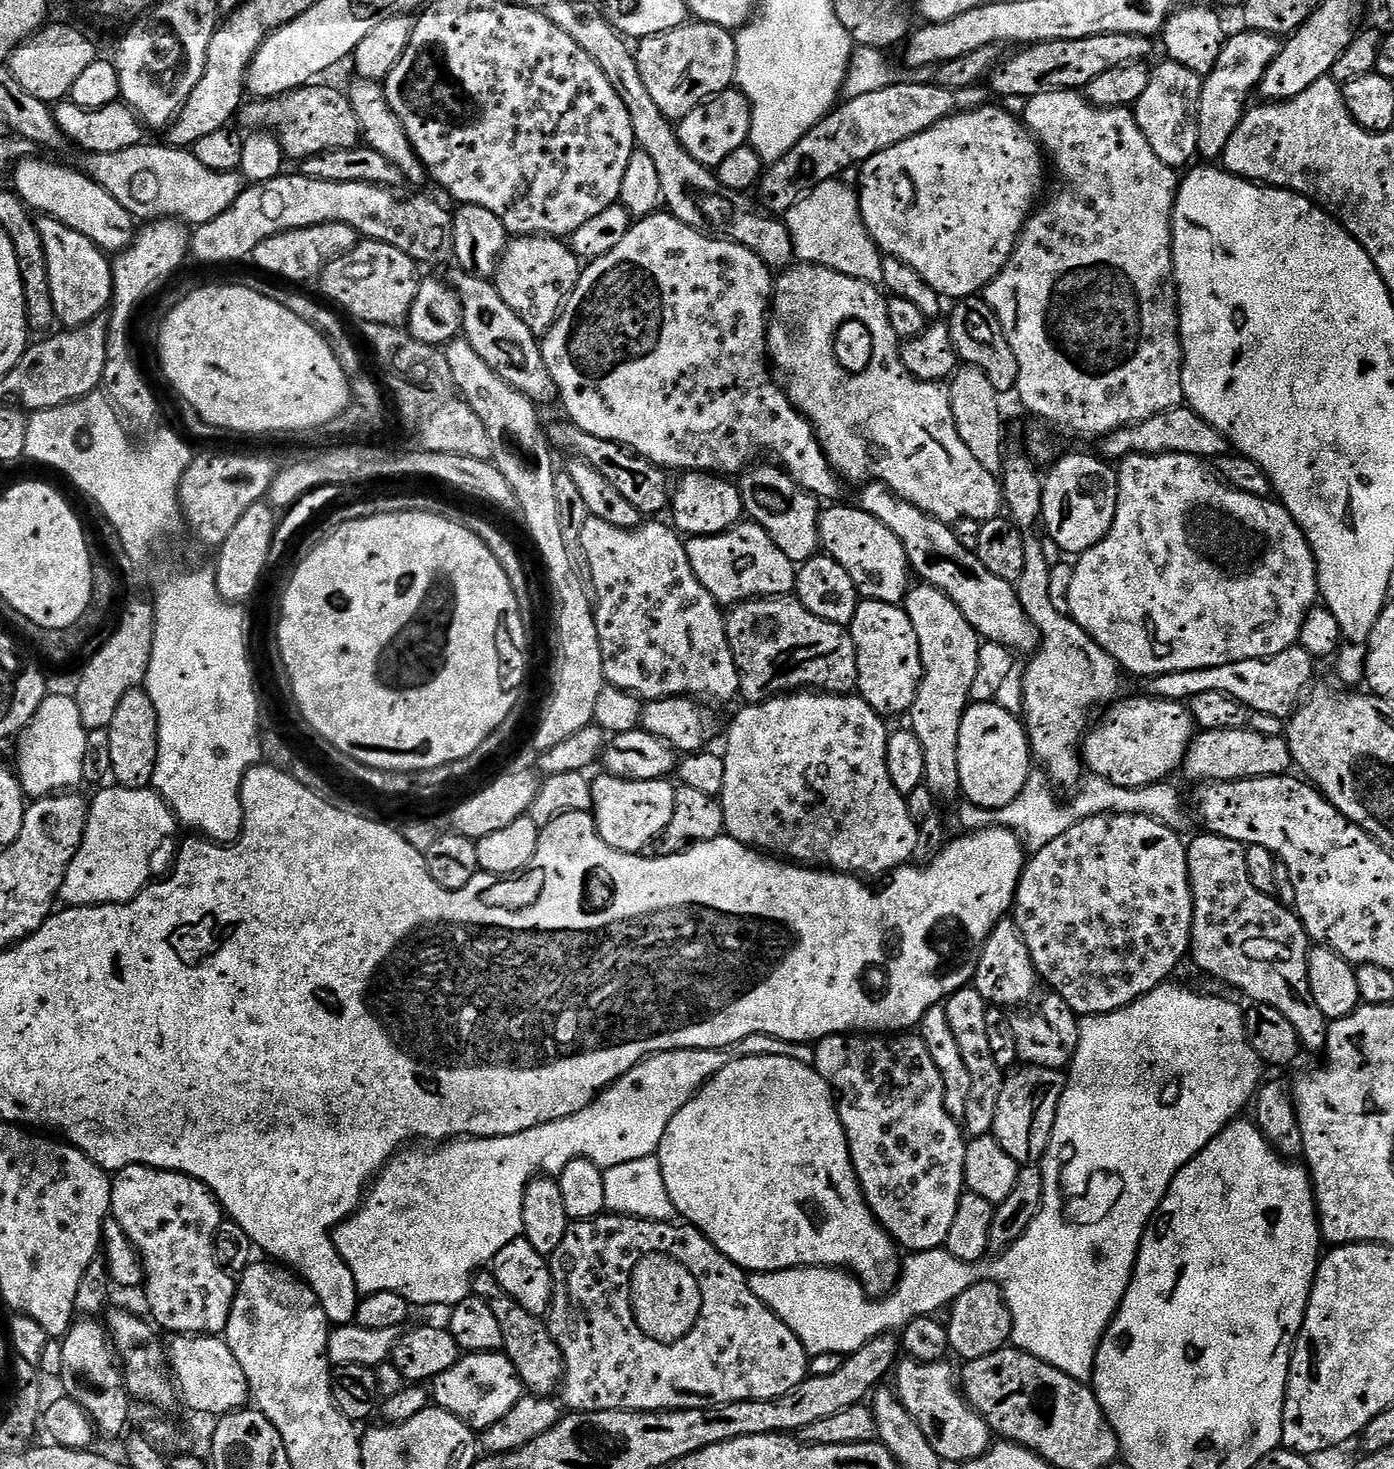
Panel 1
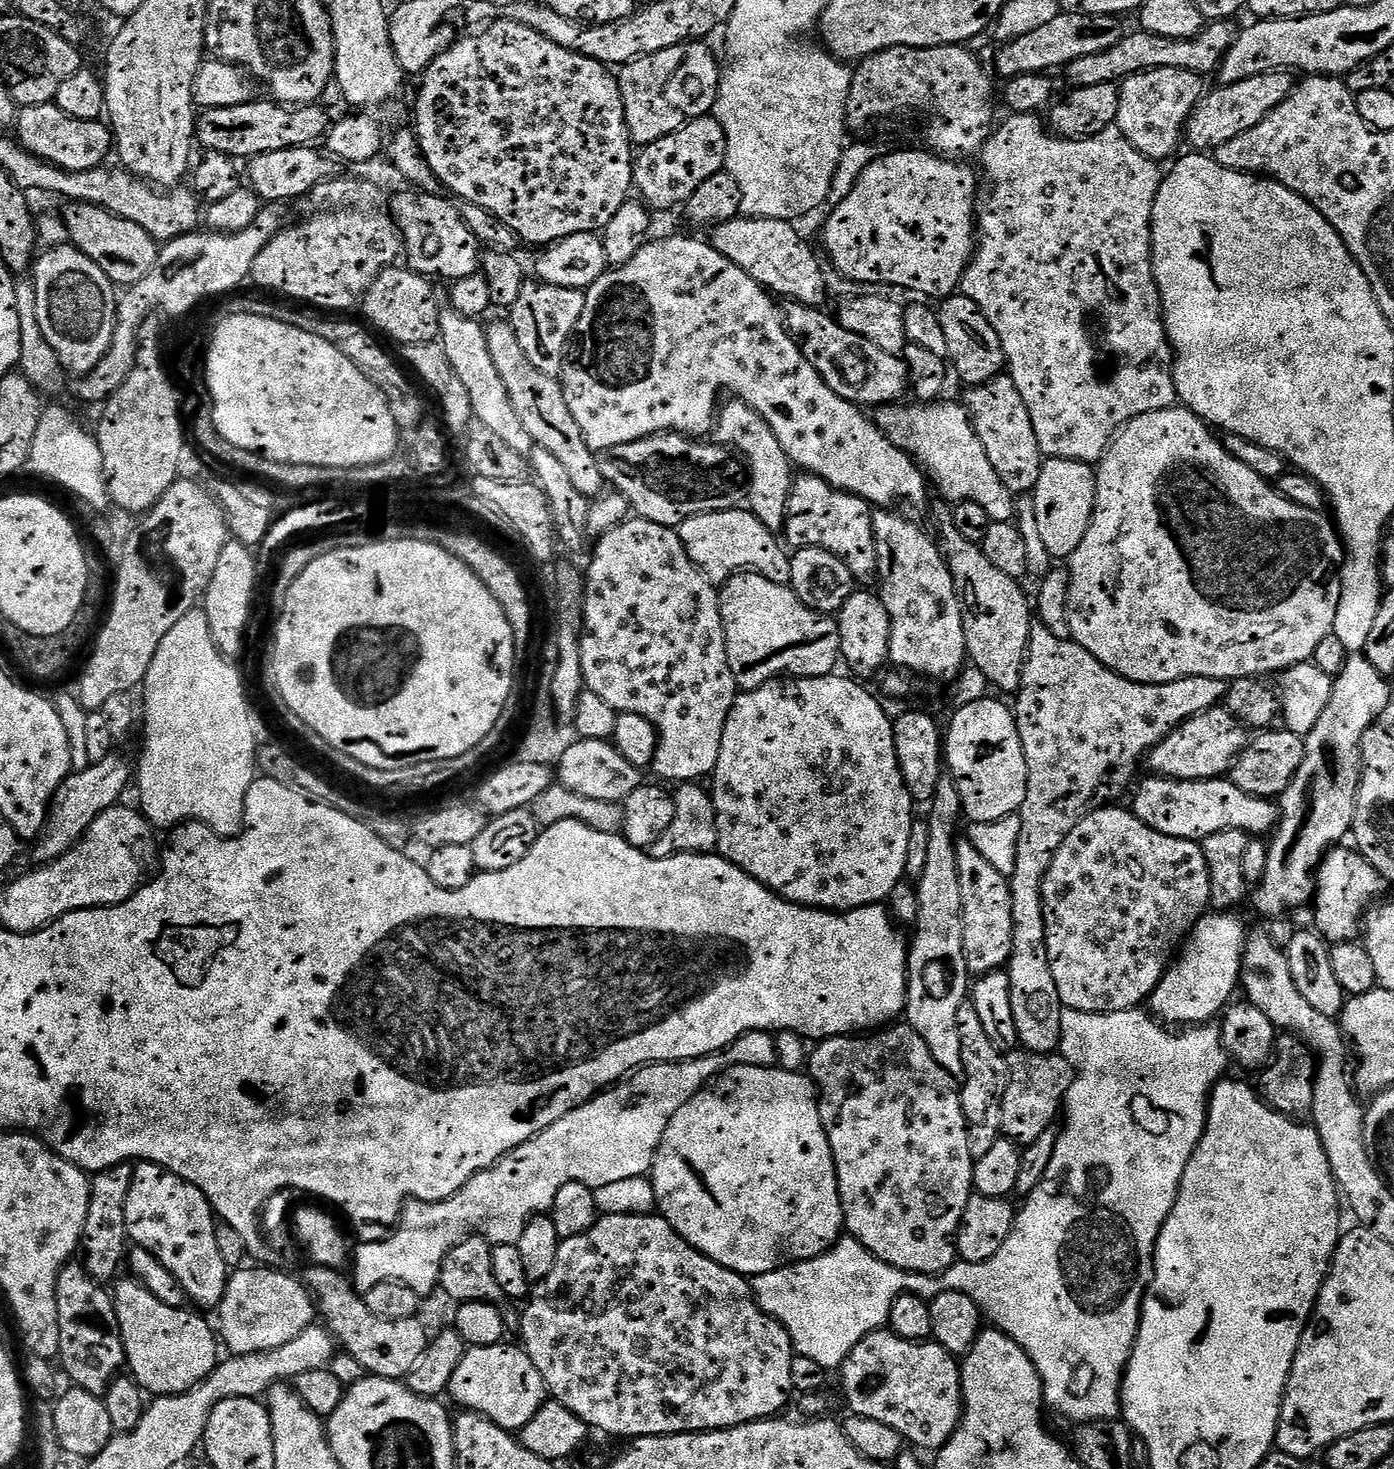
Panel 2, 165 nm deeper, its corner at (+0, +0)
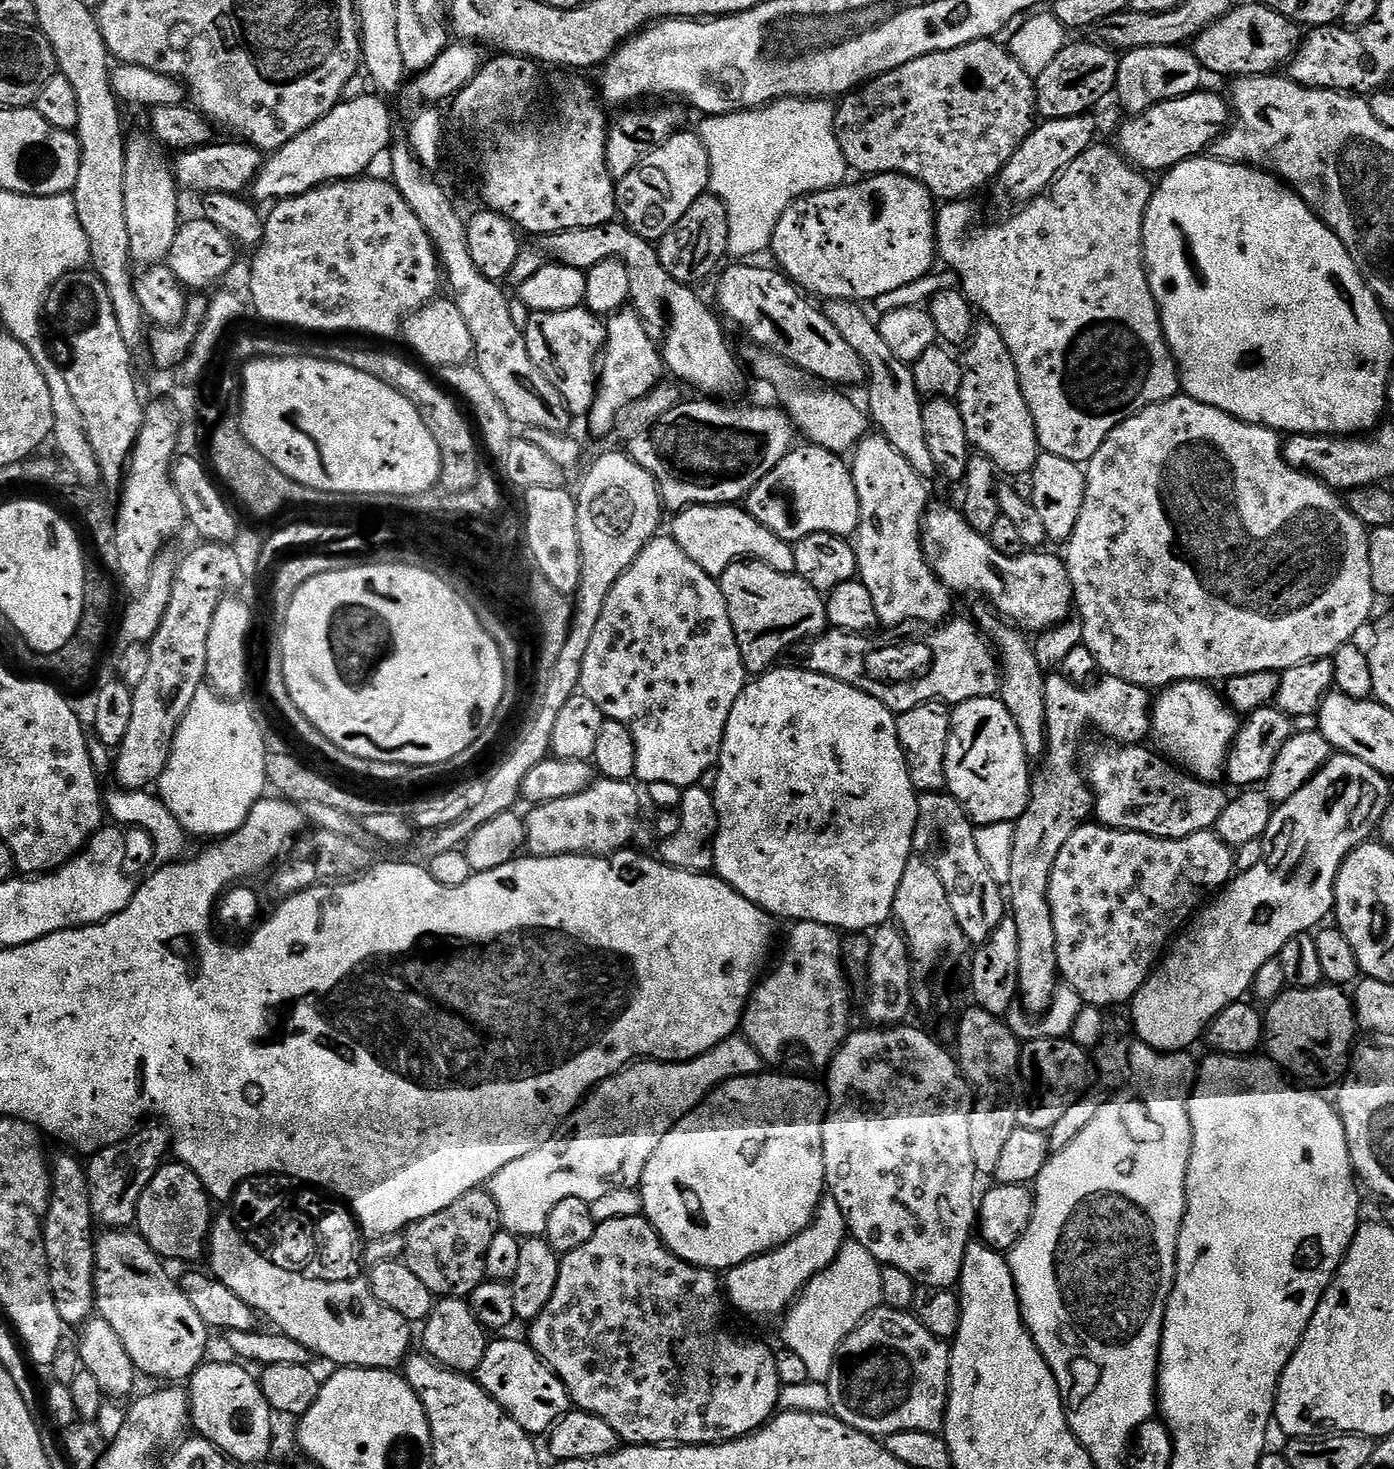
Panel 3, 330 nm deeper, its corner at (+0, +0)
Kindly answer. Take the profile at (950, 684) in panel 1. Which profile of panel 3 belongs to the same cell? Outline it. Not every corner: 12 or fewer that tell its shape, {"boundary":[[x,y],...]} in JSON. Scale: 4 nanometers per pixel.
{"boundary":[[869,434],[850,467],[858,579],[884,626],[947,621],[925,477]]}

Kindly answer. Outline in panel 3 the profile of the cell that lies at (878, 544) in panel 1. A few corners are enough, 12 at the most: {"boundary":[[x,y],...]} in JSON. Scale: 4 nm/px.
{"boundary":[[793,447],[746,511],[789,542],[855,537],[843,455]]}

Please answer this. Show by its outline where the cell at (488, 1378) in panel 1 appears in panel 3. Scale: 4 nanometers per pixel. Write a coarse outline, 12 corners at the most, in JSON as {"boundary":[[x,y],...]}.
{"boundary":[[496,1338],[474,1379],[529,1434],[570,1410],[531,1344]]}

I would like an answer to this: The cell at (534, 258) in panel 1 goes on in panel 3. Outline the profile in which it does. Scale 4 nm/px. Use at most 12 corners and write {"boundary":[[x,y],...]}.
{"boundary":[[588,307],[533,312],[526,350],[568,413],[596,397],[606,324]]}

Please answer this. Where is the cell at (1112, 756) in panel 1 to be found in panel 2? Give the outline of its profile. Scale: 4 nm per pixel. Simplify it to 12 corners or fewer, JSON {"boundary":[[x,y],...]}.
{"boundary":[[1217,706],[1146,757],[1166,780],[1231,773],[1250,732]]}

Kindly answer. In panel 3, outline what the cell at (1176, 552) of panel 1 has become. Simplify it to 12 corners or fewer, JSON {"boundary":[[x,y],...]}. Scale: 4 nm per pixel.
{"boundary":[[1177,394],[1088,461],[1083,647],[1149,690],[1332,657],[1369,529]]}

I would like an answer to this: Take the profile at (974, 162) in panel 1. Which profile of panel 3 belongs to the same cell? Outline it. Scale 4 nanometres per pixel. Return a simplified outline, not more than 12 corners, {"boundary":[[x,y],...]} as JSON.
{"boundary":[[897,172],[784,211],[797,288],[875,302],[937,263],[932,191]]}

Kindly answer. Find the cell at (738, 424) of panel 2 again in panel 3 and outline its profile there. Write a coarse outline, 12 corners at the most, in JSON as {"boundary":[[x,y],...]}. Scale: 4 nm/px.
{"boundary":[[623,222],[545,235],[558,264],[618,259],[677,381],[732,396],[745,369],[695,287]]}

